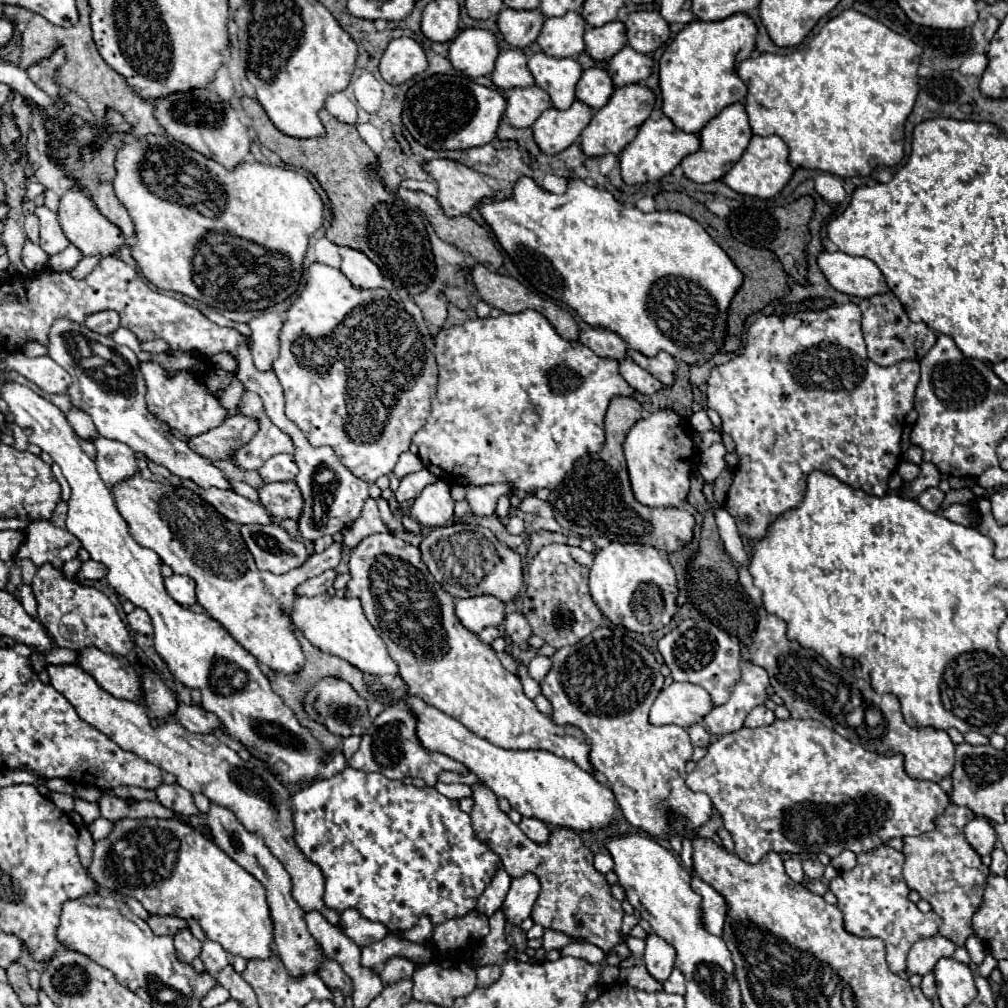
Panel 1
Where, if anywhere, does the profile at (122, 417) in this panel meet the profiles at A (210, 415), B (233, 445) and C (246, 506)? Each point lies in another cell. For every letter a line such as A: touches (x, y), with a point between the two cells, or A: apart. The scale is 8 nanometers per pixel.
A: touches (145, 394)
B: touches (197, 452)
C: touches (209, 487)

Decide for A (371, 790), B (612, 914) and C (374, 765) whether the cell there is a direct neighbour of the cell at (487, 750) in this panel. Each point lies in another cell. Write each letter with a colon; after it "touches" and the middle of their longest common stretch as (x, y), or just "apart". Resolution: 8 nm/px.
A: apart
B: touches (490, 789)
C: touches (428, 748)

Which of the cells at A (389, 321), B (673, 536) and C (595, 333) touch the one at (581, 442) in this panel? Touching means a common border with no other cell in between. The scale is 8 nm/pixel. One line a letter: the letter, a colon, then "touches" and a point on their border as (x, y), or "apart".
A: touches (436, 389)
B: touches (604, 438)
C: touches (595, 352)

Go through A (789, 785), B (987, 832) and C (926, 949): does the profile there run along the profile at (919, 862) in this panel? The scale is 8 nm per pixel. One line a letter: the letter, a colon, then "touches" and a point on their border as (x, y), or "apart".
A: touches (931, 829)
B: touches (967, 840)
C: touches (948, 938)

